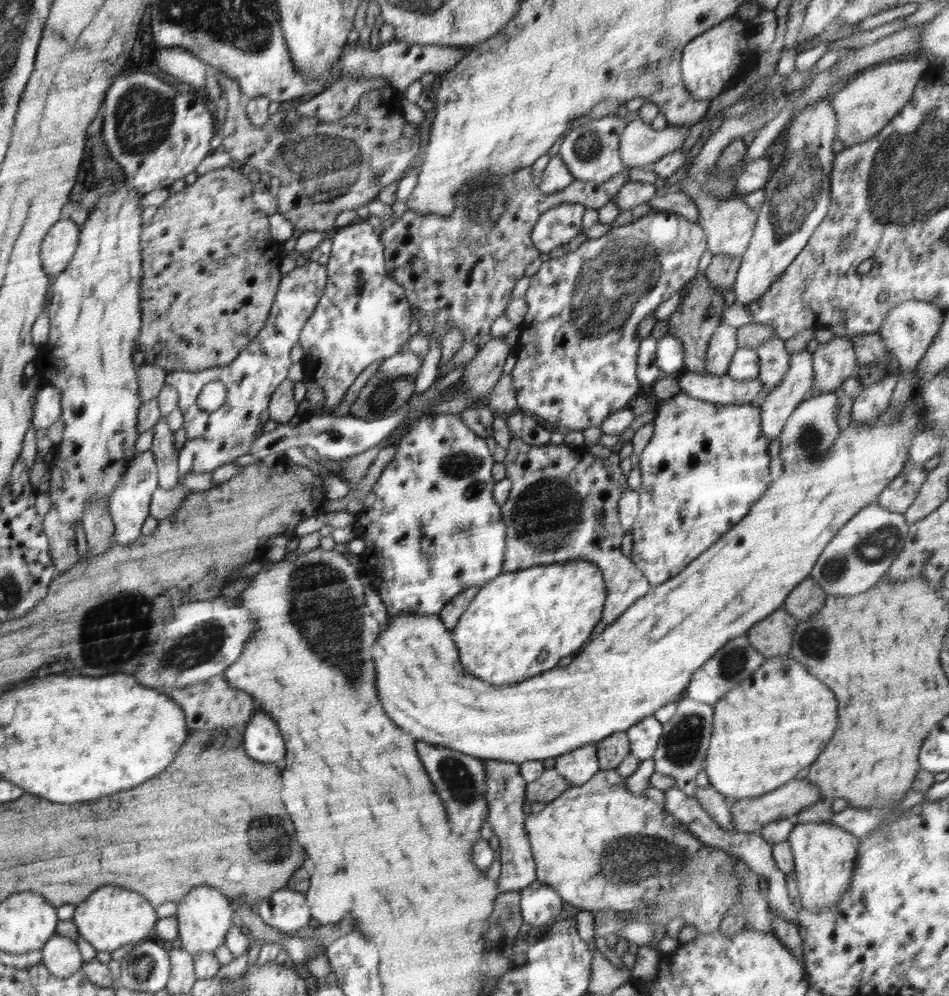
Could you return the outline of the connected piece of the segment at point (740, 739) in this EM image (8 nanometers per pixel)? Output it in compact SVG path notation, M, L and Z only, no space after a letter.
M791 656L765 659L762 666L713 706L713 730L705 760L709 784L729 799L745 799L762 796L790 782L800 770L808 768L830 742L838 726L836 704L834 692L816 676L808 674Z

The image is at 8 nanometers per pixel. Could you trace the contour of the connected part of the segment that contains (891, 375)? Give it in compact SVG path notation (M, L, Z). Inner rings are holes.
M889 368L888 376L874 386L864 388L855 398L852 407L852 421L856 424L868 424L880 416L882 410L889 407L894 387L898 382L900 370Z

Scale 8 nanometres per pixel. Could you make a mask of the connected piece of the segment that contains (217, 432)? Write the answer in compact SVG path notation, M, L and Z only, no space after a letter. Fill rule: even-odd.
M309 257L304 266L296 266L292 272L281 276L278 292L272 304L272 310L264 328L250 341L250 344L230 364L223 367L204 369L198 372L178 371L167 373L166 385L176 388L179 394L177 406L183 417L183 427L186 430L186 443L178 451L177 470L179 477L186 477L193 473L210 473L224 464L233 463L238 456L244 456L250 452L252 444L263 433L264 424L270 419L268 412L269 400L276 387L287 377L288 369L292 366L290 352L299 341L299 334L306 321L312 316L320 297L323 295L328 280L327 268L320 266L316 259ZM212 381L222 381L226 385L226 400L224 404L214 412L204 412L196 406L196 397L204 385Z

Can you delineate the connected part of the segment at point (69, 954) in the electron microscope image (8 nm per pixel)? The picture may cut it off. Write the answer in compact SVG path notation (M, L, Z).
M58 934L40 952L46 969L57 978L67 978L81 971L85 962L75 942Z

